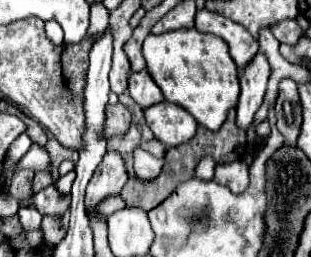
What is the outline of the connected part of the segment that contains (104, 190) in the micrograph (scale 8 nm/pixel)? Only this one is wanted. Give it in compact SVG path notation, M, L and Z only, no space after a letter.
M107 152L103 156L103 162L97 166L89 186L87 186L87 194L85 194L85 212L91 218L97 218L99 212L99 204L107 198L107 196L119 196L125 182L127 182L127 172L125 172L125 164L123 158L117 152Z

